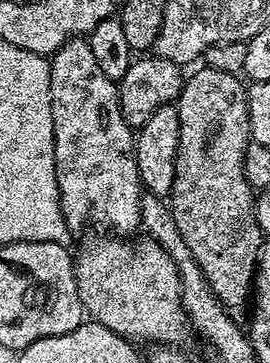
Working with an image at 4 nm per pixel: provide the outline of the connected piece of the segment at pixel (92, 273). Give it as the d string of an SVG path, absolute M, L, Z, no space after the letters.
M96 234L93 238L88 238L80 246L80 251L75 251L74 265L76 267L76 283L78 284L78 296L82 300L87 317L91 321L102 324L106 328L110 328L110 332L114 332L118 336L127 338L133 344L141 344L140 342L148 342L147 344L163 344L175 347L178 342L184 342L188 338L188 330L190 334L190 323L188 314L184 310L182 304L182 288L180 287L180 273L174 264L174 260L170 260L170 256L161 248L155 240L147 236L140 236L137 242L127 242L129 240L124 236L110 236L112 238L103 238L102 235Z

